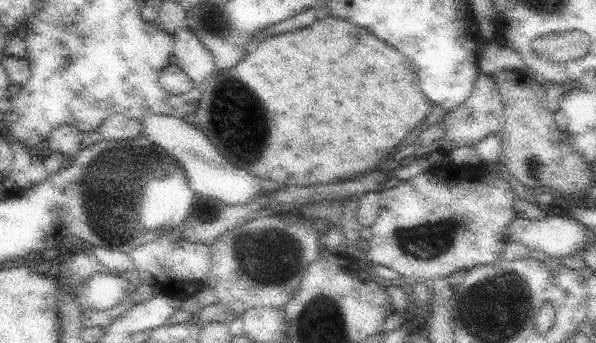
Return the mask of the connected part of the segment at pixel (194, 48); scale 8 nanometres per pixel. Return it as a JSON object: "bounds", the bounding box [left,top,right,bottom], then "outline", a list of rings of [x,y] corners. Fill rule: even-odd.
{"bounds":[174,25,215,86],"outline":[[[187,25],[174,34],[174,55],[177,58],[176,64],[197,86],[201,80],[207,80],[215,72],[213,53]]]}

